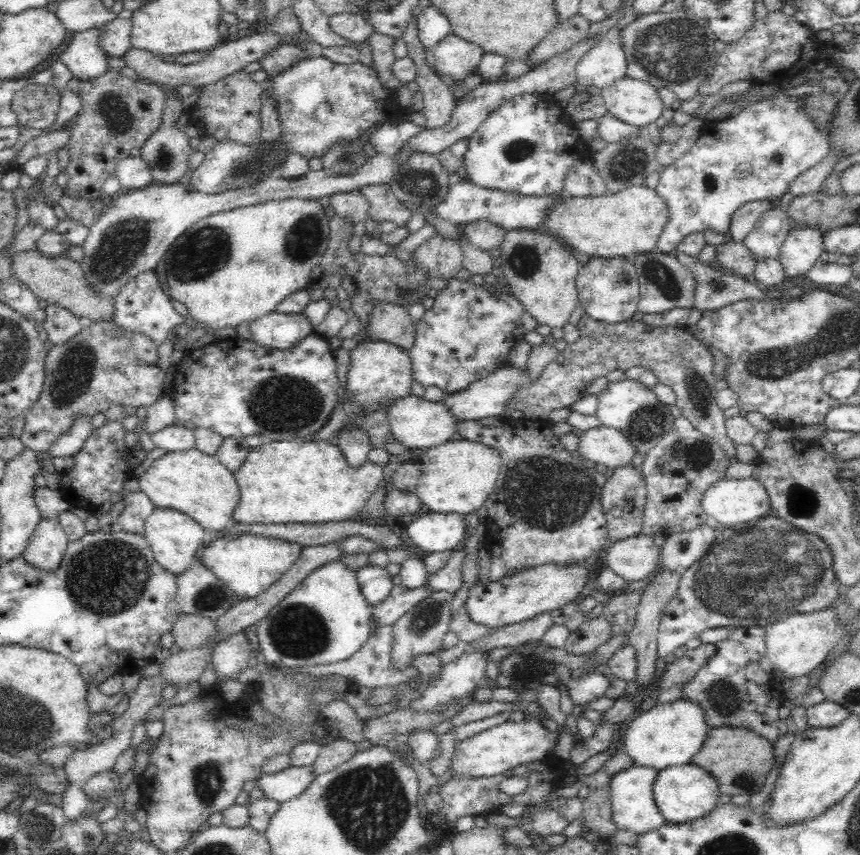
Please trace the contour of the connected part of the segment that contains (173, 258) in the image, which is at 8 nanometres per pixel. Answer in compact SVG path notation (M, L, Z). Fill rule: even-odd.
M287 198L287 200L274 200L262 202L259 204L250 204L233 210L224 210L217 214L210 214L206 218L202 218L199 222L188 227L166 251L164 256L164 264L166 264L166 282L170 289L171 300L178 300L187 307L190 316L196 323L205 324L211 330L222 330L226 326L238 326L242 322L250 322L256 320L269 312L276 311L276 306L280 304L288 295L294 294L300 290L307 289L312 274L315 274L315 269L319 266L322 260L322 255L326 252L330 233L330 220L325 214L325 208L318 203L317 199L306 198Z

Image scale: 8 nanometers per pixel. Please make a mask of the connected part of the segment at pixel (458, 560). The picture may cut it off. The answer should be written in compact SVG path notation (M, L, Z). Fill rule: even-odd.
M464 547L456 548L446 561L446 565L426 579L425 586L435 588L437 592L450 593L456 596L456 591L462 586L462 562L466 558Z

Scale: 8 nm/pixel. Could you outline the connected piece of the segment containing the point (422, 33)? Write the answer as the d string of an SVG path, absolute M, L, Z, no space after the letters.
M431 4L417 16L417 29L423 48L430 50L451 32L449 20Z

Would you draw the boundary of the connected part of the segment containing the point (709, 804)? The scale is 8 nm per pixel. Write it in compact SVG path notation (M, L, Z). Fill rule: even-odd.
M692 764L672 766L658 771L652 792L655 805L666 823L688 822L688 820L705 817L718 804L718 797L721 795L715 778L700 766Z

